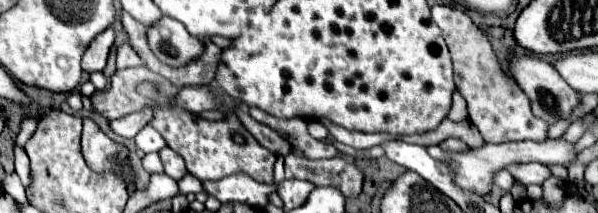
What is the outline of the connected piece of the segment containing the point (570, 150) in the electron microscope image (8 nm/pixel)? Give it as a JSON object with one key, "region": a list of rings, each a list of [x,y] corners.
{"region":[[[564,138],[558,140],[542,140],[542,142],[534,142],[534,140],[522,140],[522,142],[504,142],[504,144],[484,144],[482,148],[472,148],[464,154],[448,154],[442,152],[440,146],[428,146],[426,148],[428,154],[440,162],[444,162],[448,168],[452,168],[456,172],[456,182],[458,186],[476,192],[478,196],[486,196],[490,192],[492,186],[492,176],[502,170],[506,164],[512,162],[540,162],[540,164],[570,164],[576,160],[576,144],[568,142]]]}

